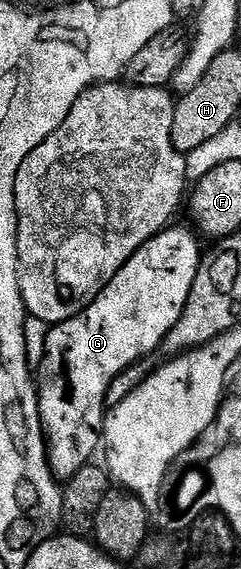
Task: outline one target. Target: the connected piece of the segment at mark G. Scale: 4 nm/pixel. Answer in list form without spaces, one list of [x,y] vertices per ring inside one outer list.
[[[170,225],[142,244],[82,314],[66,322],[58,322],[50,329],[45,355],[39,367],[37,399],[41,426],[47,439],[49,467],[58,479],[73,478],[75,472],[90,465],[92,458],[89,457],[102,445],[102,423],[107,411],[105,397],[107,388],[111,388],[111,380],[115,380],[115,376],[119,376],[129,366],[148,359],[152,350],[153,353],[160,351],[161,341],[167,332],[171,332],[171,328],[175,328],[179,316],[183,316],[187,296],[201,267],[203,249],[197,243],[198,235],[192,229],[184,230],[177,225]]]

